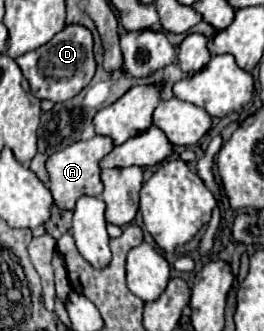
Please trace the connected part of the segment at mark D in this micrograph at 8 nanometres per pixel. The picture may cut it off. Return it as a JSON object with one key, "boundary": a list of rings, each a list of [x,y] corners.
{"boundary":[[[66,25],[60,33],[56,33],[46,45],[16,57],[24,77],[30,83],[30,91],[38,99],[50,99],[54,103],[68,101],[78,95],[92,79],[96,71],[96,61],[92,53],[92,33],[82,25]]]}

